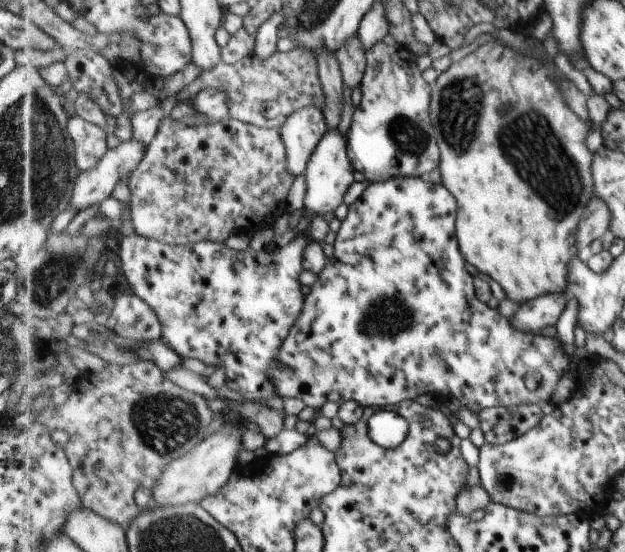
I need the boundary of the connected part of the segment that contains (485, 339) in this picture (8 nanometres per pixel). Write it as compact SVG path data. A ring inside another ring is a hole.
M396 178L391 179L385 182L375 182L371 183L361 198L358 201L355 201L353 205L348 207L348 213L346 217L341 221L340 228L336 233L336 240L334 241L334 254L331 258L327 259L325 269L321 271L321 274L318 276L319 279L315 286L311 288L311 291L308 295L306 295L306 305L303 309L302 316L299 317L298 323L291 329L290 336L287 337L286 343L282 347L282 352L279 353L279 359L275 361L275 369L271 369L271 381L275 383L275 389L277 389L277 395L281 396L283 399L289 398L301 398L303 401L306 401L306 404L315 409L317 413L320 412L321 408L327 402L335 402L339 405L341 403L345 403L345 401L356 401L359 405L364 408L368 407L380 407L381 409L387 409L389 406L396 406L397 404L413 401L413 399L417 399L417 397L421 397L421 395L430 394L431 397L454 397L456 398L460 405L464 405L467 409L470 409L473 412L478 412L480 410L496 408L499 406L512 406L519 404L541 404L545 402L551 403L551 399L553 398L555 388L559 383L559 380L562 379L563 376L569 374L571 357L569 357L568 353L565 351L563 344L559 340L559 338L551 338L545 337L540 334L528 334L527 332L518 330L514 327L514 325L510 322L510 318L506 318L501 313L499 313L496 309L491 309L489 305L483 303L477 294L477 289L474 284L474 275L471 275L469 271L467 271L467 260L463 255L462 249L460 248L460 243L458 240L457 233L457 220L458 220L458 198L455 197L454 193L451 193L450 189L447 189L443 185L442 182L437 183L429 183L424 178ZM525 375L540 375L540 384L536 388L535 391L531 391L529 387L527 387L527 381L525 381Z

